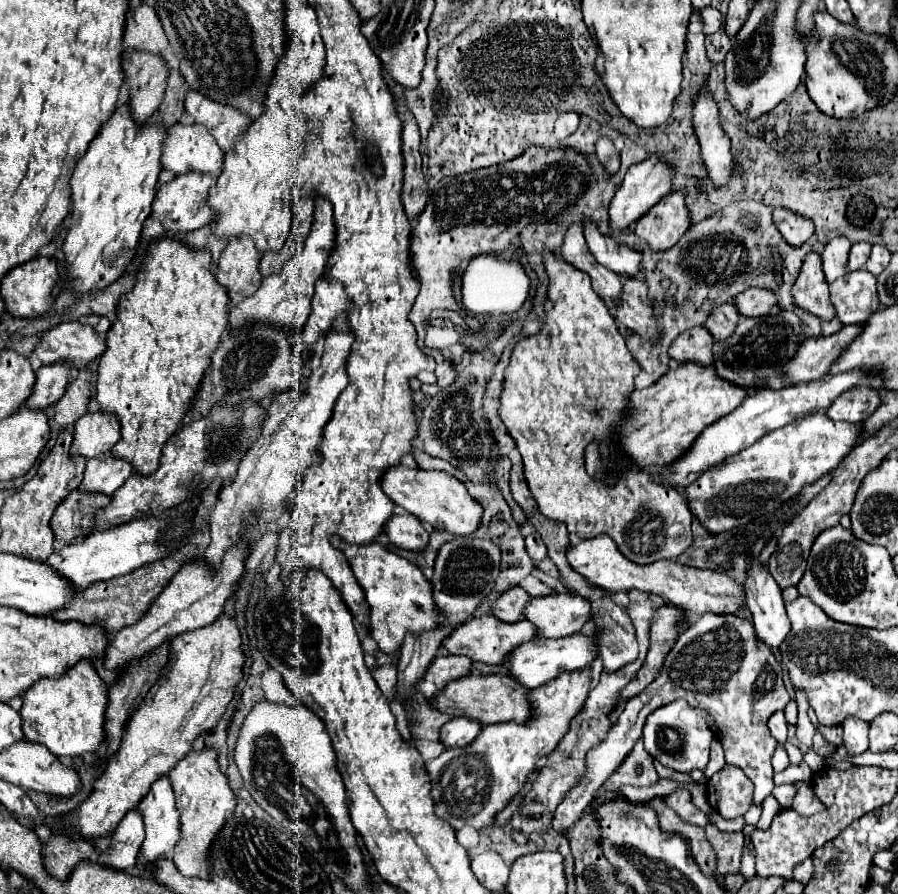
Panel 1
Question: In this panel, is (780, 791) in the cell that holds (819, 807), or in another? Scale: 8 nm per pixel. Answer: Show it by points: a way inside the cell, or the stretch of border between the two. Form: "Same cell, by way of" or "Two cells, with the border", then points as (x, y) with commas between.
Two cells, with the border (791, 807), (794, 797), (796, 796), (796, 793), (798, 793), (798, 783)

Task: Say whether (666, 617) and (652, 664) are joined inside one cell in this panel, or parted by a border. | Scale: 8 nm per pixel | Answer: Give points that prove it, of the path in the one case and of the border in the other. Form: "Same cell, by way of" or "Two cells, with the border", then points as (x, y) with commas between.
Same cell, by way of (660, 641)

